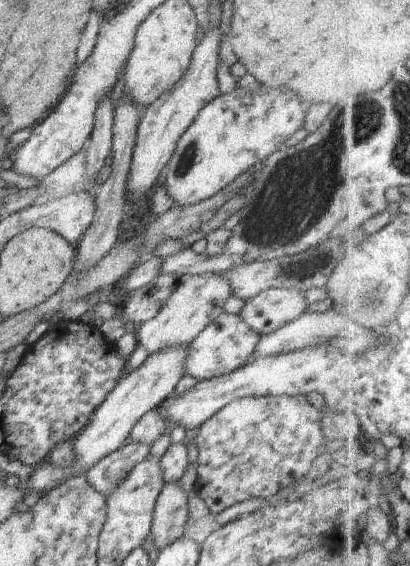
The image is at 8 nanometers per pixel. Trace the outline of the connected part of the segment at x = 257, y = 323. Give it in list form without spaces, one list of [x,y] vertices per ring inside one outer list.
[[[272,288],[246,300],[238,315],[256,334],[267,335],[310,308],[300,289]]]

